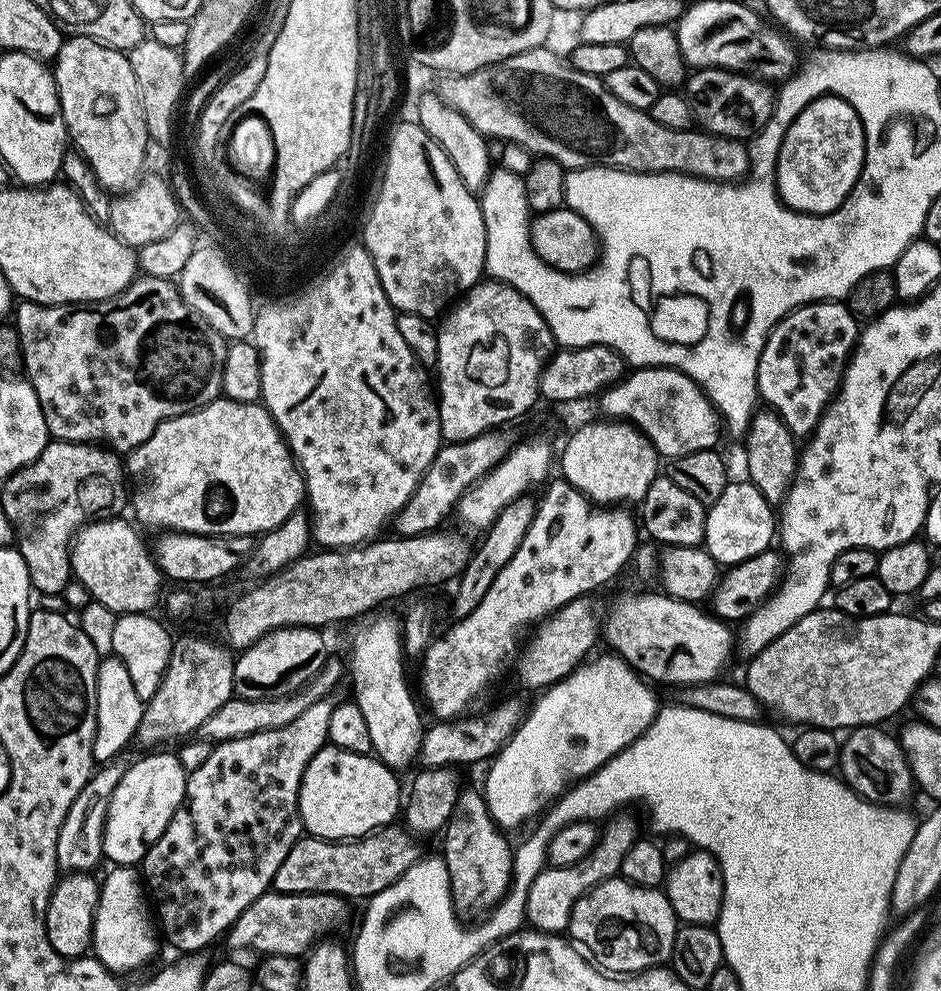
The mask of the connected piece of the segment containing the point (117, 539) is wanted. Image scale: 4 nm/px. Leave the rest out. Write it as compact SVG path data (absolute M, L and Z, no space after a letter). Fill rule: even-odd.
M101 518L85 524L72 537L72 575L86 586L95 603L106 606L111 612L151 613L152 607L155 604L157 607L162 600L160 565L156 563L149 545L147 548L143 538L136 533L137 525L120 519L124 518Z

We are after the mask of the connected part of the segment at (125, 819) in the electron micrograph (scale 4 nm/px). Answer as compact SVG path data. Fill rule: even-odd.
M152 750L149 756L136 760L125 767L122 782L114 790L110 798L110 806L104 823L104 860L116 866L136 866L143 861L144 855L158 842L158 838L166 830L166 826L176 817L176 811L186 799L189 773L185 772L179 755L175 751Z

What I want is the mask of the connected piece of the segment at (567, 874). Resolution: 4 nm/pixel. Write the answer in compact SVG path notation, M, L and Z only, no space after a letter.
M632 818L611 819L606 830L601 831L595 847L586 859L572 868L545 867L535 878L530 894L527 895L527 923L535 930L561 933L568 927L569 918L572 916L573 906L578 898L582 897L591 888L596 888L602 881L613 879L620 871L622 859L630 846L638 839L638 826Z

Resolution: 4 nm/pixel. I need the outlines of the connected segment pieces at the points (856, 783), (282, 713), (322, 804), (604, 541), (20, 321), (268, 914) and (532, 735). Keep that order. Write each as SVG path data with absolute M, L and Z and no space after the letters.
M880 726L853 728L843 737L840 746L839 775L848 787L874 804L904 806L914 792L912 768L908 764L900 741L895 735L883 732Z
M330 658L324 663L323 672L317 674L299 691L292 692L289 696L280 696L277 700L247 700L238 694L233 695L232 699L227 700L222 706L218 706L218 710L214 710L214 714L210 714L210 718L206 718L206 722L202 722L199 735L213 745L217 745L227 740L246 738L250 734L290 726L290 722L294 722L294 718L300 717L302 710L310 710L310 706L314 706L314 702L322 702L333 695L331 692L335 690L336 683L340 680L340 672L342 676L341 661L339 664L336 658Z
M325 746L310 758L300 783L300 822L303 831L320 840L358 840L377 832L380 828L389 827L392 820L401 815L402 796L400 784L396 781L397 773L385 766L375 755L363 752L347 752L341 748Z
M554 480L543 489L544 497L539 497L533 522L522 538L521 546L510 558L510 562L502 567L478 608L468 617L457 619L445 636L437 635L422 655L424 669L420 672L420 688L437 721L451 722L469 711L467 708L507 670L508 660L517 659L521 647L519 636L523 634L527 624L539 625L570 601L587 597L592 594L588 592L610 583L623 568L625 571L629 567L633 559L638 547L638 524L635 519L632 521L628 510L620 506L597 506L577 488L570 486L567 480Z
M141 275L139 278L133 280L132 284L125 290L120 292L114 298L109 300L93 300L90 304L36 304L33 300L20 300L14 308L14 327L18 338L20 339L20 354L22 357L22 368L25 368L26 379L31 384L34 394L38 394L38 402L42 406L42 414L46 418L46 426L48 427L48 434L52 440L72 440L75 444L95 444L103 446L109 450L115 450L120 454L127 454L132 449L137 448L142 442L146 442L146 438L150 438L150 434L154 434L154 430L162 422L166 422L175 416L181 416L187 412L195 412L199 409L206 407L207 404L213 404L216 400L221 399L222 396L222 370L226 362L226 354L228 353L229 341L225 340L222 334L218 334L218 330L214 330L214 326L210 326L197 312L192 311L187 302L182 298L179 287L171 279L162 276L146 276Z
M269 890L259 896L235 920L226 934L226 941L236 950L256 950L261 955L303 957L325 939L339 920L348 916L349 901L342 896L307 892L286 894Z
M615 654L589 659L557 684L543 689L527 709L524 720L497 756L487 765L482 791L484 801L497 828L520 828L527 820L535 821L573 786L592 776L610 758L630 746L648 731L658 711L653 685L635 668Z

